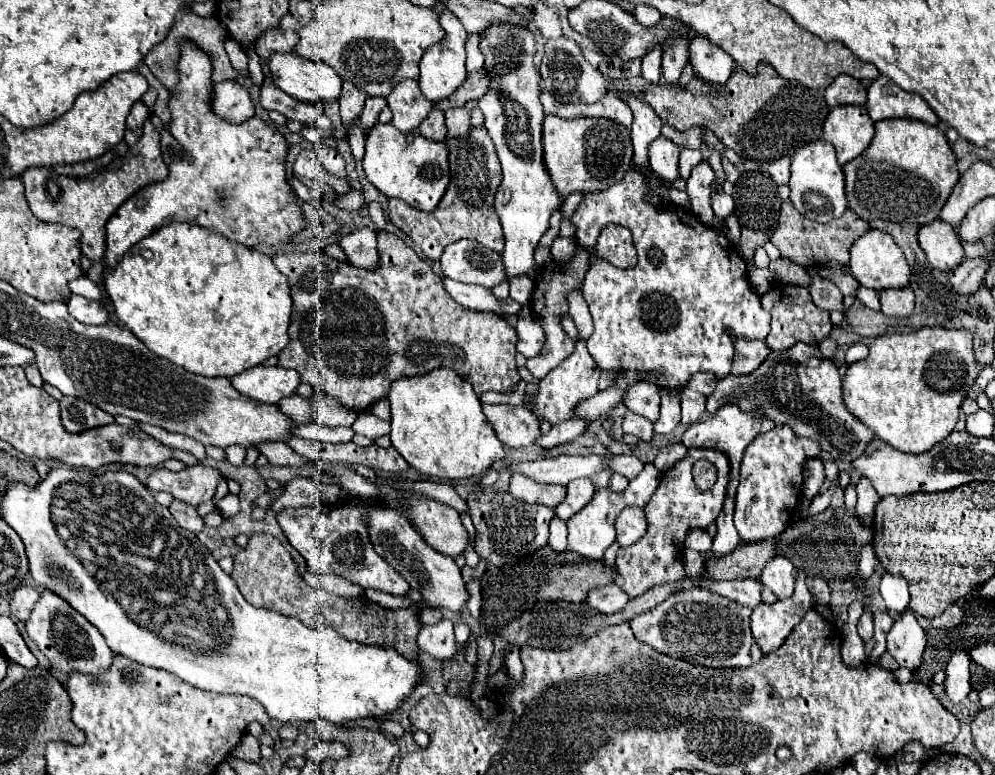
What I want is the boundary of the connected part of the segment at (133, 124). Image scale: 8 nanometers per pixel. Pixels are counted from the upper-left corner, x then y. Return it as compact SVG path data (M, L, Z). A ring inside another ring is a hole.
M136 101L136 103L132 105L132 109L130 109L130 113L128 113L128 119L126 119L128 129L138 129L138 127L142 127L144 121L146 121L146 117L148 117L148 113L150 113L150 109L148 109L142 101Z

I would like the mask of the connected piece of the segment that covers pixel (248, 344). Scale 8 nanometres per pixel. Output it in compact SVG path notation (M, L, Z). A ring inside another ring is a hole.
M188 223L164 225L128 249L118 265L102 277L120 323L126 325L152 353L186 371L208 377L234 377L260 365L264 359L278 355L290 341L288 321L292 313L292 297L288 293L286 277L264 253L224 241L224 237L208 233L208 229Z

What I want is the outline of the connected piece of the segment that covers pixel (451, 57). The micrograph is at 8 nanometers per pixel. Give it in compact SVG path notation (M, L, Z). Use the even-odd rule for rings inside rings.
M448 11L440 15L440 25L444 29L444 37L436 45L428 47L428 51L420 59L418 85L430 101L440 101L444 97L450 97L458 89L458 85L464 81L464 77L468 75L466 73L466 53L464 53L464 43L466 43L468 33L460 25L460 21L456 21L456 17L452 17L452 13Z

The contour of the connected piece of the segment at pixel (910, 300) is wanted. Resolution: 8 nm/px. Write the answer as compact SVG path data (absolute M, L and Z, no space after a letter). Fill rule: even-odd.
M910 287L888 289L880 293L882 313L888 317L910 317L914 311L914 293Z

